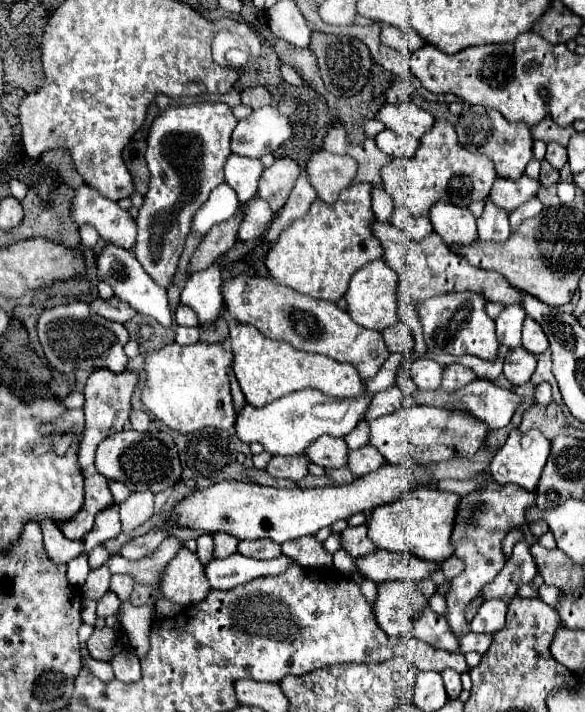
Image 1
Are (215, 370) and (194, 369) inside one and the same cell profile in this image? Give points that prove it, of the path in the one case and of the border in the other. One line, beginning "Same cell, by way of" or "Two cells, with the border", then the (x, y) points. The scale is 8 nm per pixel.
Same cell, by way of (204, 371)

